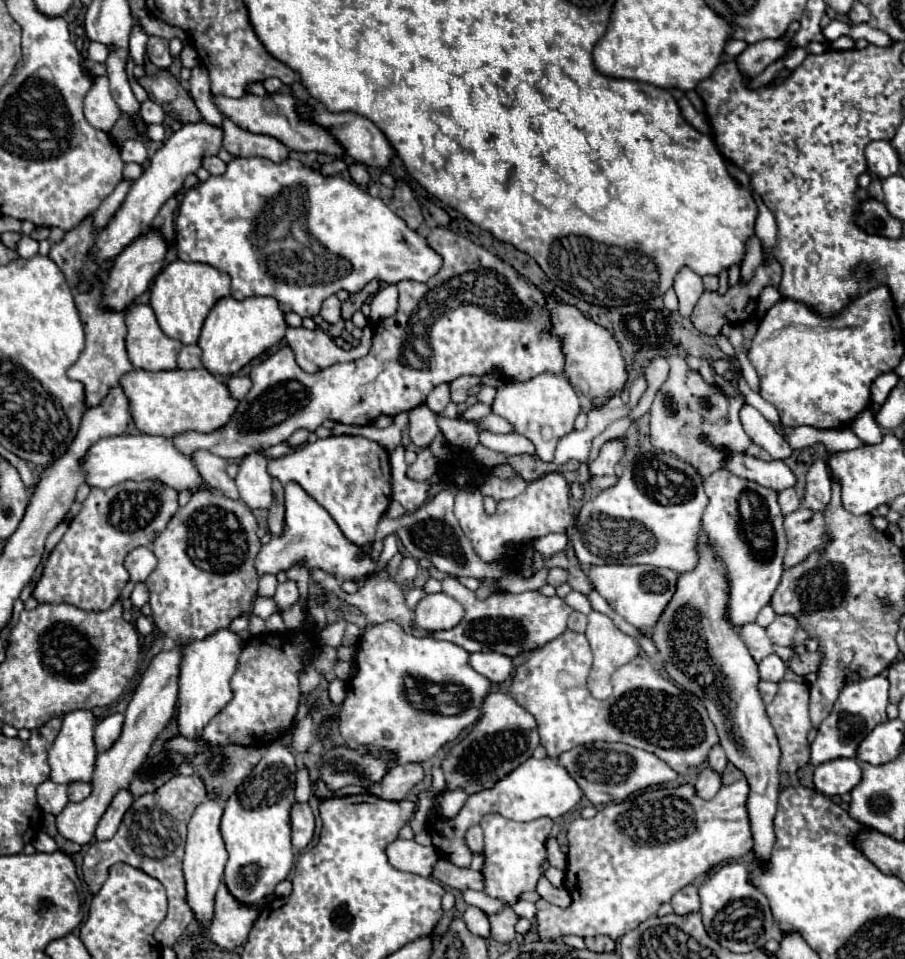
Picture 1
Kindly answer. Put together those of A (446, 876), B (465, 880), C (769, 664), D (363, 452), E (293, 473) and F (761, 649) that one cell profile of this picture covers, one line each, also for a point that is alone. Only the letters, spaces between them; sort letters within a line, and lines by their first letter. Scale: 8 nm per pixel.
A B
C
D E
F

